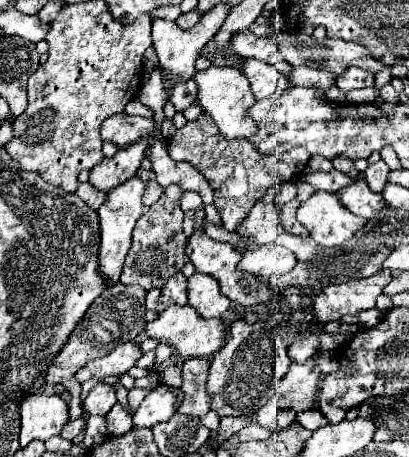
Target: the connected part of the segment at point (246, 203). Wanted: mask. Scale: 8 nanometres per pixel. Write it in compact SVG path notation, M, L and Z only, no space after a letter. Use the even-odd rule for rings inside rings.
M201 114L197 120L187 122L167 142L169 156L175 161L193 165L207 180L215 192L215 208L223 220L223 226L231 232L251 212L251 208L265 196L267 188L279 180L291 180L303 172L309 160L305 148L293 148L285 154L261 156L249 140L225 140L217 130L217 124L209 114Z

